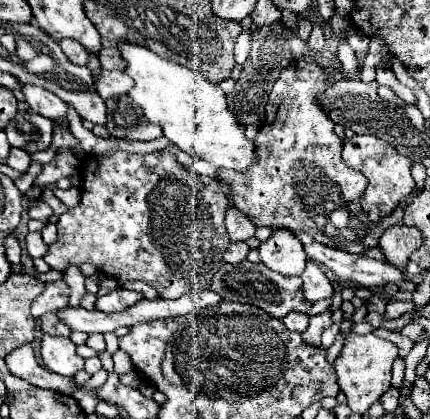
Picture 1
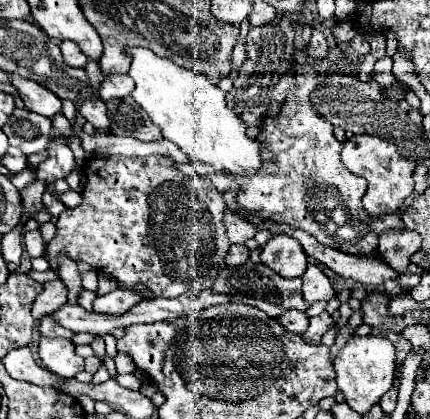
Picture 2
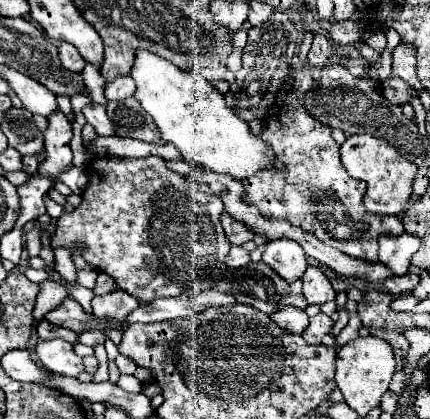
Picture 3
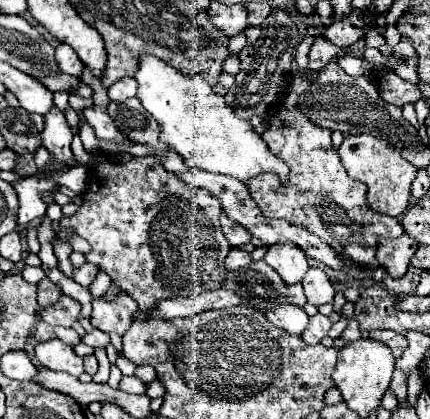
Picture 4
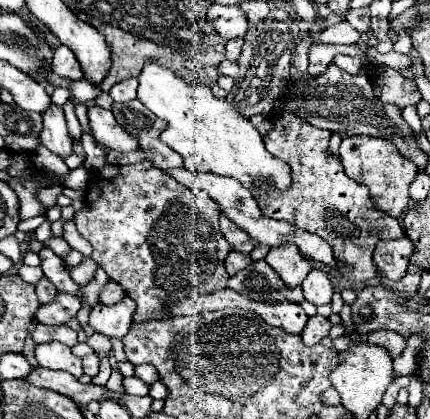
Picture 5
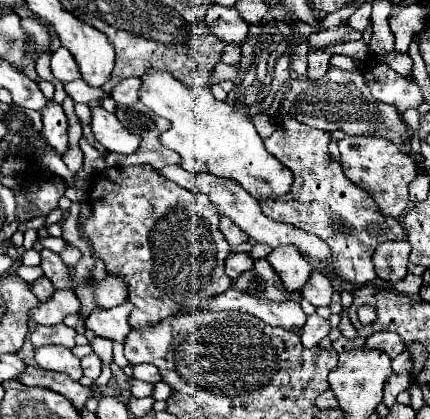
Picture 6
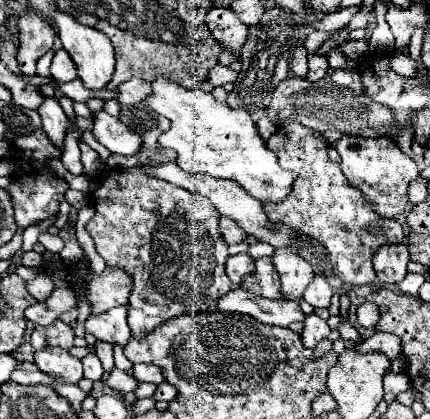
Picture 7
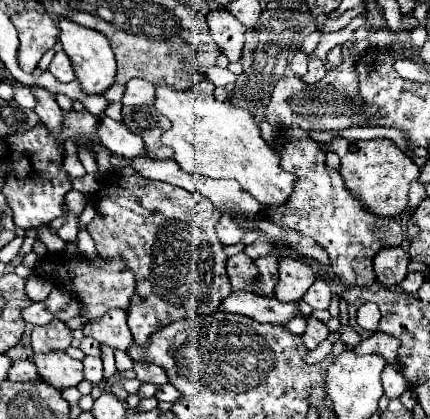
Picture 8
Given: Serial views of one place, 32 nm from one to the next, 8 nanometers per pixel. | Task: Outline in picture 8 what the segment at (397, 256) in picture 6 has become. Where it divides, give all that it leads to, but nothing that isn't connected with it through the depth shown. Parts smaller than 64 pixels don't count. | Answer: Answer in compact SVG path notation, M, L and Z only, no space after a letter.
M402 246L400 248L384 248L378 252L378 256L374 260L376 278L384 286L396 286L406 278L408 262L410 262L410 256Z

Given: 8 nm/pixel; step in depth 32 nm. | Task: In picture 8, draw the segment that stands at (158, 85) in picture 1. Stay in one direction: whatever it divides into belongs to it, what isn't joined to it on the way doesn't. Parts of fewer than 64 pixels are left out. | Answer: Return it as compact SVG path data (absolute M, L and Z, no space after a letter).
M156 84L154 88L156 96L152 106L172 122L172 132L164 132L160 140L174 150L174 160L182 170L212 178L236 178L262 206L280 206L290 198L294 176L280 168L280 156L262 140L260 128L248 110L218 102L214 96L200 90L184 92L166 84Z

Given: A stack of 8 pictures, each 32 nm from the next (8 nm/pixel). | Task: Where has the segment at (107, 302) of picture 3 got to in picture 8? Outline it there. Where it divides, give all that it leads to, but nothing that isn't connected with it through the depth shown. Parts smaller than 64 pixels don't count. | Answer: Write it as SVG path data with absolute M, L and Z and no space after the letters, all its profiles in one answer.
M112 308L112 312L106 312L104 316L100 316L100 320L84 324L84 336L92 336L100 344L106 344L110 348L126 350L132 344L132 334L128 332L126 324L126 310Z

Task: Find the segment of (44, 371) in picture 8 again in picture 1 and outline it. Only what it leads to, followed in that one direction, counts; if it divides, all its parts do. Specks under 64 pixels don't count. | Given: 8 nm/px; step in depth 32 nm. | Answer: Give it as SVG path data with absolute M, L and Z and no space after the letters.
M42 336L42 362L48 370L74 376L78 370L84 368L84 358L76 354L76 344L66 336Z

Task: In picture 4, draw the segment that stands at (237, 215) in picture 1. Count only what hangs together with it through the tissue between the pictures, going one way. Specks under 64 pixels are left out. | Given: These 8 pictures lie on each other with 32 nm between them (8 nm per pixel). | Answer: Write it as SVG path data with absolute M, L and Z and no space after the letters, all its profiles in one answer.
M226 214L220 216L220 224L222 224L222 232L224 236L228 238L228 242L232 246L242 246L242 244L248 244L252 240L250 232L246 228L242 228L240 224L234 224Z

